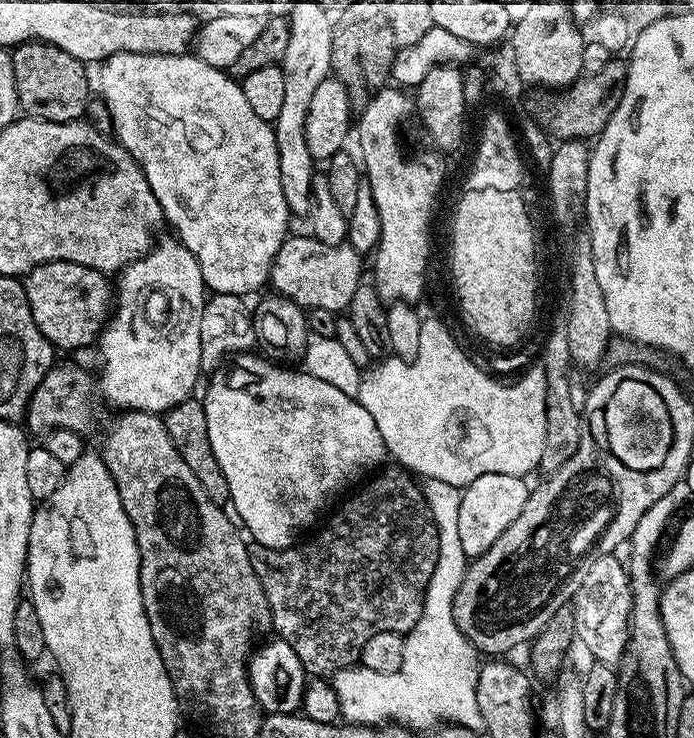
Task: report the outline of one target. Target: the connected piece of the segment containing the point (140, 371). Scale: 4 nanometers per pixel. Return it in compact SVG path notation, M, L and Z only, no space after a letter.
M161 239L148 255L141 260L127 264L119 273L114 288L114 311L98 337L100 348L100 376L98 372L98 392L116 407L129 412L154 412L167 414L174 406L189 399L196 388L192 380L202 376L200 366L200 327L202 310L206 299L206 289L202 270L181 244L179 239Z

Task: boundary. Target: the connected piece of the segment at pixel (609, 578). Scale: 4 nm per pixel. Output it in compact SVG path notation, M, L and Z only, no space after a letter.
M613 553L596 557L572 599L579 645L582 644L597 663L613 666L619 663L628 645L633 606L631 577L625 563L617 558Z

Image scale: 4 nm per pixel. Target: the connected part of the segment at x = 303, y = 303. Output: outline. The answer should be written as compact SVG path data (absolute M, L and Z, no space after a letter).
M292 234L282 242L274 258L270 284L271 287L276 287L273 289L279 295L292 300L300 308L317 308L340 314L347 309L350 298L354 298L354 290L358 290L362 282L360 260L361 253L354 251L346 242L326 246L311 234Z

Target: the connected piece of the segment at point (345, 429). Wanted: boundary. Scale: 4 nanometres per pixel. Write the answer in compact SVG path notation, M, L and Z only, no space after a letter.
M240 354L237 355L227 367L217 371L215 375L209 379L213 380L209 382L208 389L205 390L204 396L202 395L202 403L206 412L206 434L210 434L210 447L214 457L218 460L219 466L222 468L222 472L226 476L227 485L230 488L229 498L231 511L234 513L235 519L242 525L243 531L247 533L249 537L251 537L250 535L253 536L251 539L255 541L255 543L270 548L281 549L293 547L293 545L301 539L300 531L302 531L303 528L310 527L311 524L319 518L320 512L325 511L324 513L327 513L349 489L359 485L373 470L379 469L381 465L385 463L383 460L386 460L388 456L386 446L382 442L384 429L381 421L377 419L369 408L363 408L357 397L342 394L342 390L338 390L334 386L329 386L328 383L322 382L322 378L314 378L306 371L297 370L297 372L295 372L296 370L297 369L292 366L281 366L279 363L273 362L260 354Z

